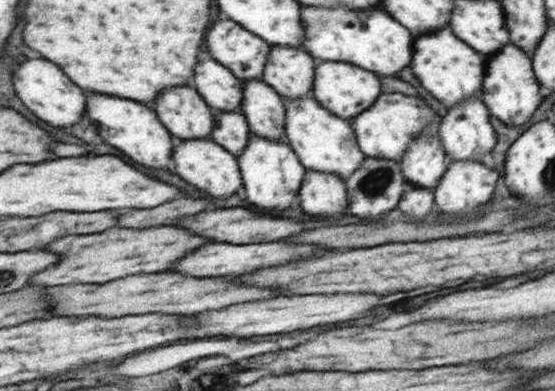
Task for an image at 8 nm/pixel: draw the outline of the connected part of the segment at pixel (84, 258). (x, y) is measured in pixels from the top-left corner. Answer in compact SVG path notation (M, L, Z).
M153 227L153 229L107 229L105 233L85 235L69 235L57 241L51 241L45 251L61 253L61 265L53 265L53 269L45 269L45 273L37 273L29 285L71 285L71 283L107 283L111 279L139 275L139 273L155 273L169 269L171 263L185 257L189 251L209 243L199 235L191 235L185 229L175 227Z

